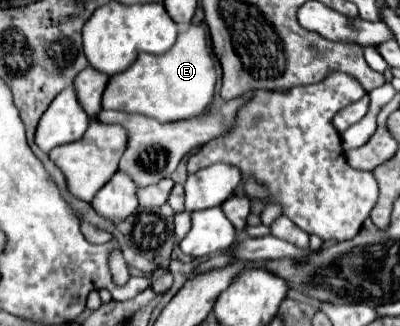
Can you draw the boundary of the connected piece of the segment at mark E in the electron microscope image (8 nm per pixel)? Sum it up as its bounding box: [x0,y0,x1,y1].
[103,24,217,122]

